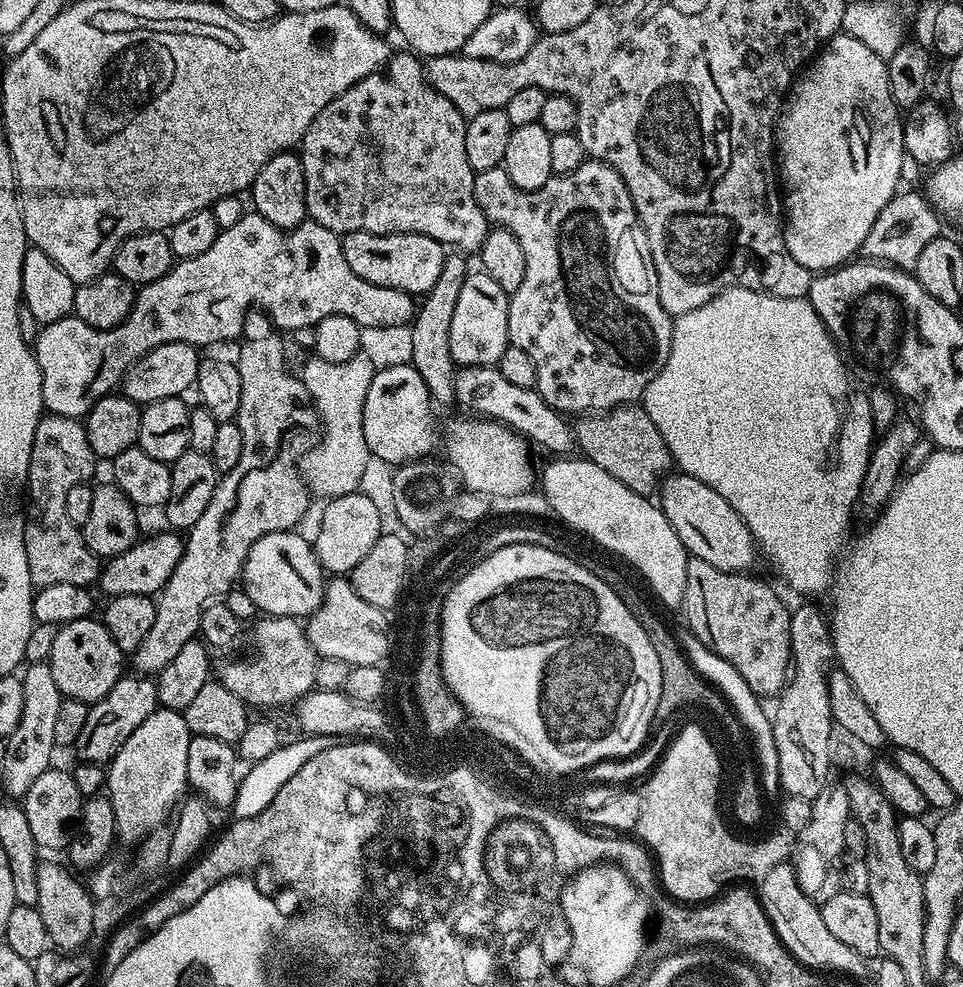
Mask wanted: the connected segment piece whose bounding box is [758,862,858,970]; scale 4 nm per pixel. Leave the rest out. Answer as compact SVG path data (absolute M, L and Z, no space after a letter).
M781 862L770 866L770 870L760 876L758 887L758 899L768 920L776 928L780 939L797 956L813 965L833 970L852 970L848 968L857 967L856 956L839 938L834 938L833 932L826 927L823 911L813 906L808 893L802 890L802 886L798 886L791 863Z

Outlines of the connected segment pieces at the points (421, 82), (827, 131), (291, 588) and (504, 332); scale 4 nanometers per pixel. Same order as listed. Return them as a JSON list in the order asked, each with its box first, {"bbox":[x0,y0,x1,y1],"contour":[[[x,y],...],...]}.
[{"bbox":[298,47,494,260],"contour":[[[403,47],[394,49],[389,56],[374,62],[354,82],[350,82],[350,86],[346,86],[342,94],[334,94],[334,98],[326,102],[326,110],[322,110],[318,118],[314,118],[314,126],[306,130],[306,138],[300,143],[298,163],[304,169],[309,214],[315,223],[345,238],[352,232],[405,232],[406,234],[424,232],[428,236],[436,237],[437,240],[443,240],[453,253],[458,252],[468,260],[476,260],[479,256],[480,259],[487,257],[488,248],[494,239],[494,232],[488,227],[474,194],[474,169],[466,158],[466,142],[464,141],[468,116],[458,106],[458,102],[454,102],[454,98],[450,98],[450,94],[446,94],[444,87],[437,82],[433,61],[423,56],[416,48]]]},{"bbox":[778,30,906,266],"contour":[[[843,30],[829,38],[828,43],[823,45],[823,52],[824,57],[820,61],[817,59],[799,77],[798,83],[791,89],[778,125],[778,171],[782,177],[782,191],[786,197],[784,237],[791,252],[798,254],[798,258],[817,266],[825,266],[824,264],[846,255],[847,252],[848,255],[855,253],[858,242],[862,242],[866,230],[870,230],[870,222],[874,222],[874,214],[878,214],[878,210],[882,210],[882,206],[886,206],[886,202],[891,196],[897,195],[899,188],[896,187],[899,186],[900,179],[904,176],[904,144],[906,145],[906,106],[895,93],[894,83],[891,82],[889,61],[874,54],[874,50],[870,50],[870,46],[866,46],[866,42],[854,38],[854,34]]]},{"bbox":[234,526,318,617],"contour":[[[285,526],[282,528],[271,528],[270,530],[264,530],[262,534],[256,534],[254,538],[250,540],[243,555],[240,556],[240,561],[237,564],[236,571],[234,573],[234,584],[239,592],[246,594],[246,598],[250,598],[250,602],[254,602],[256,609],[262,612],[272,612],[276,616],[293,616],[299,617],[301,612],[304,612],[307,608],[311,607],[315,603],[318,597],[318,569],[312,562],[312,554],[309,545],[296,532],[291,532],[291,527]]]},{"bbox":[452,272,514,364],"contour":[[[472,272],[457,287],[454,302],[452,350],[457,357],[478,362],[500,364],[514,342],[512,310],[514,294],[493,272]]]}]

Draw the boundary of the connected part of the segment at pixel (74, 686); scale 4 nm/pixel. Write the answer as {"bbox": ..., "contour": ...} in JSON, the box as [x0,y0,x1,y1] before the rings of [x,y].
{"bbox":[42,619,122,702],"contour":[[[99,619],[62,622],[55,625],[51,633],[42,670],[57,694],[87,702],[117,683],[122,657]]]}

